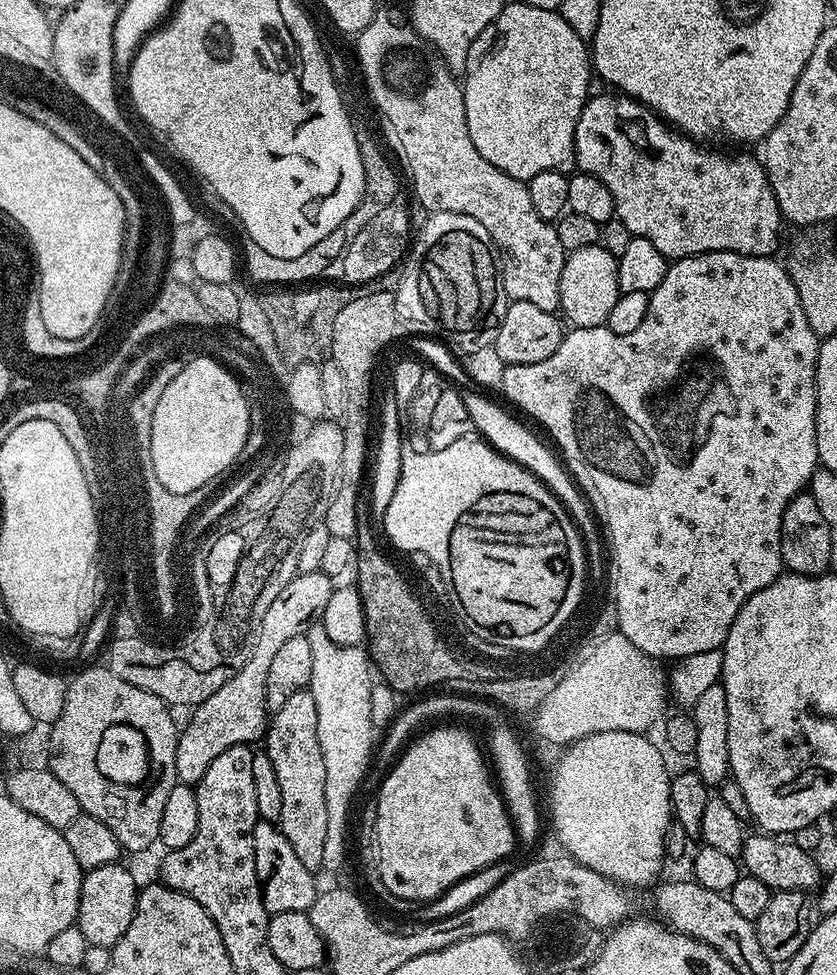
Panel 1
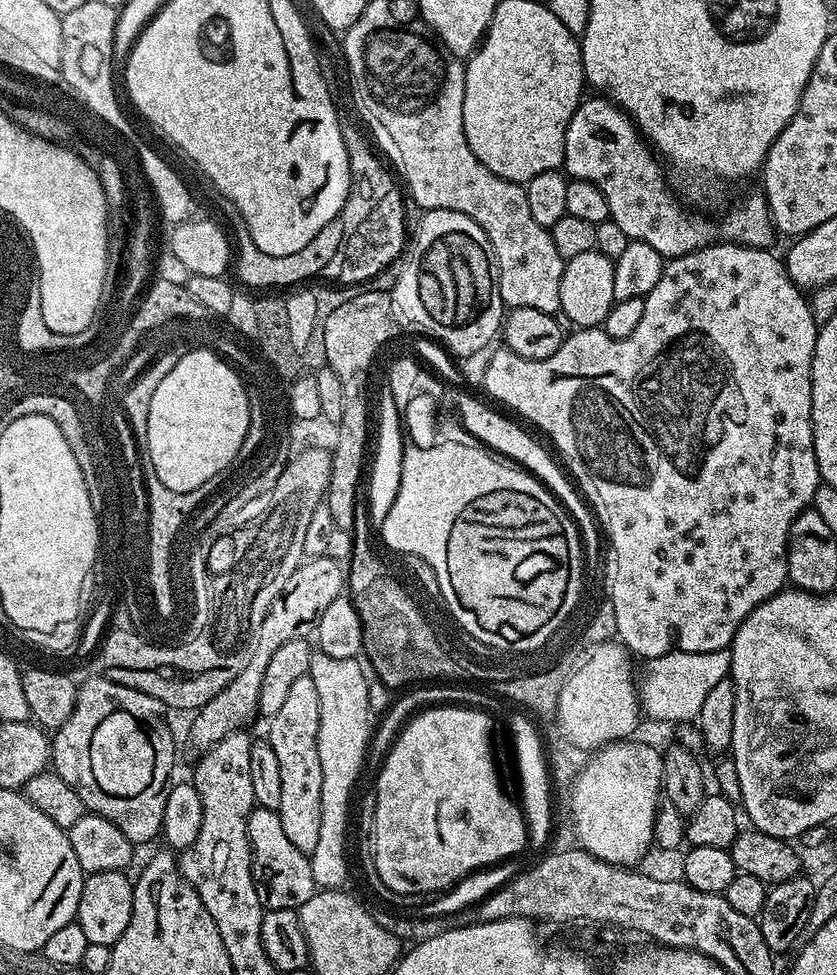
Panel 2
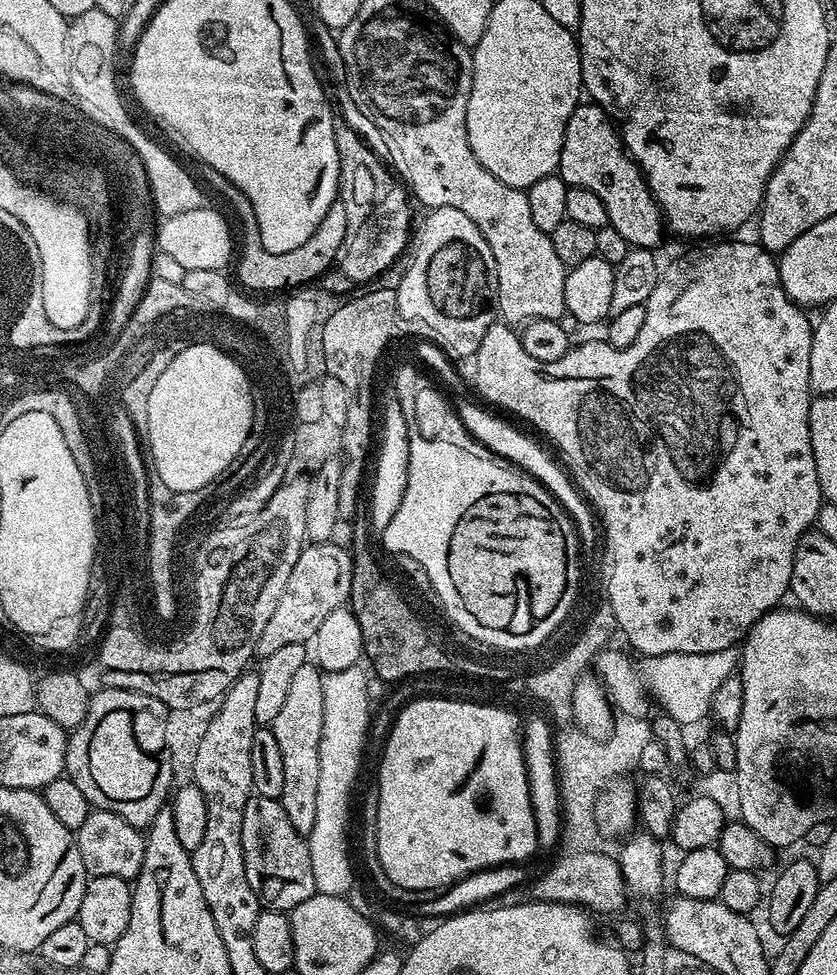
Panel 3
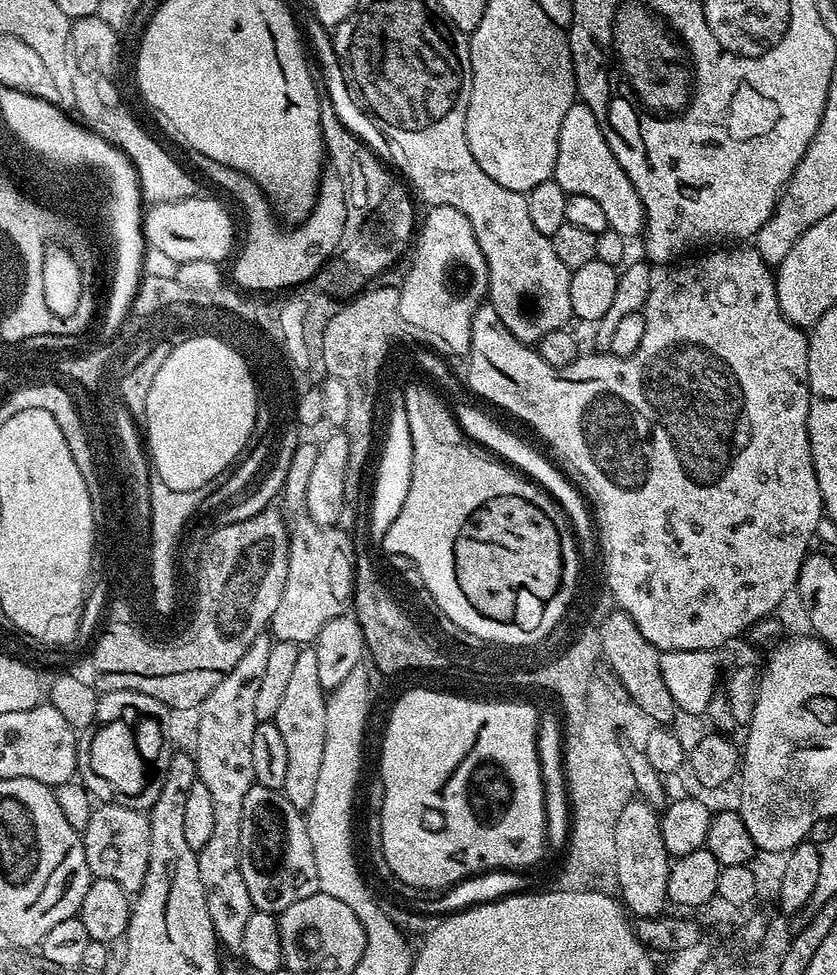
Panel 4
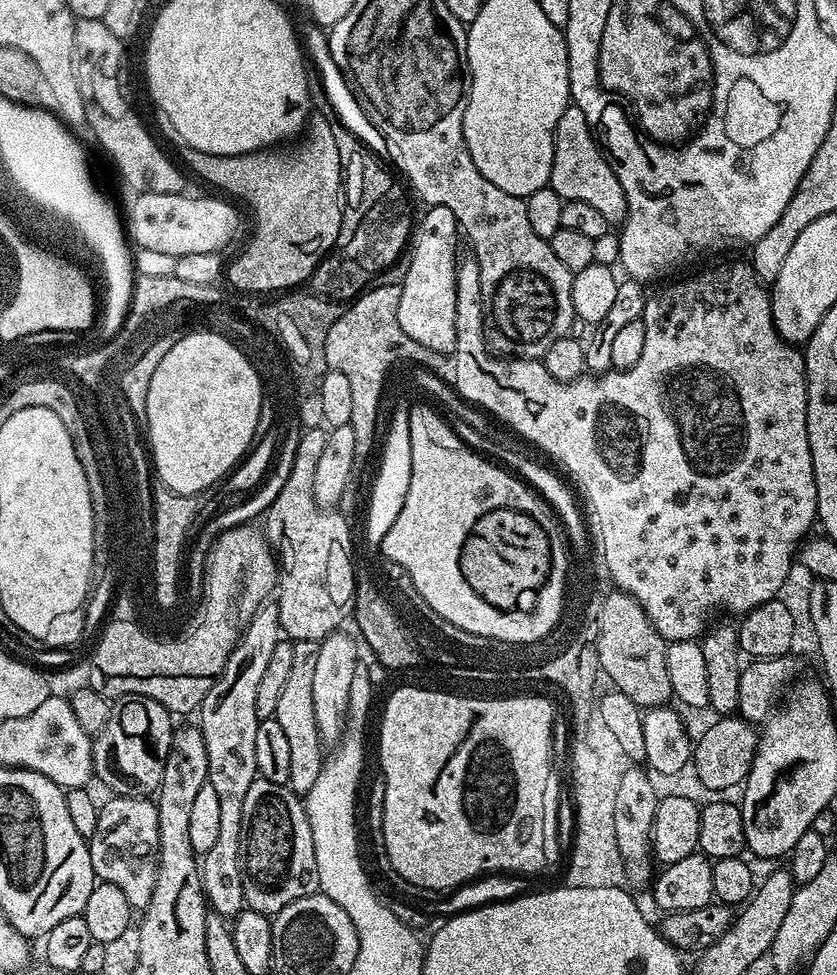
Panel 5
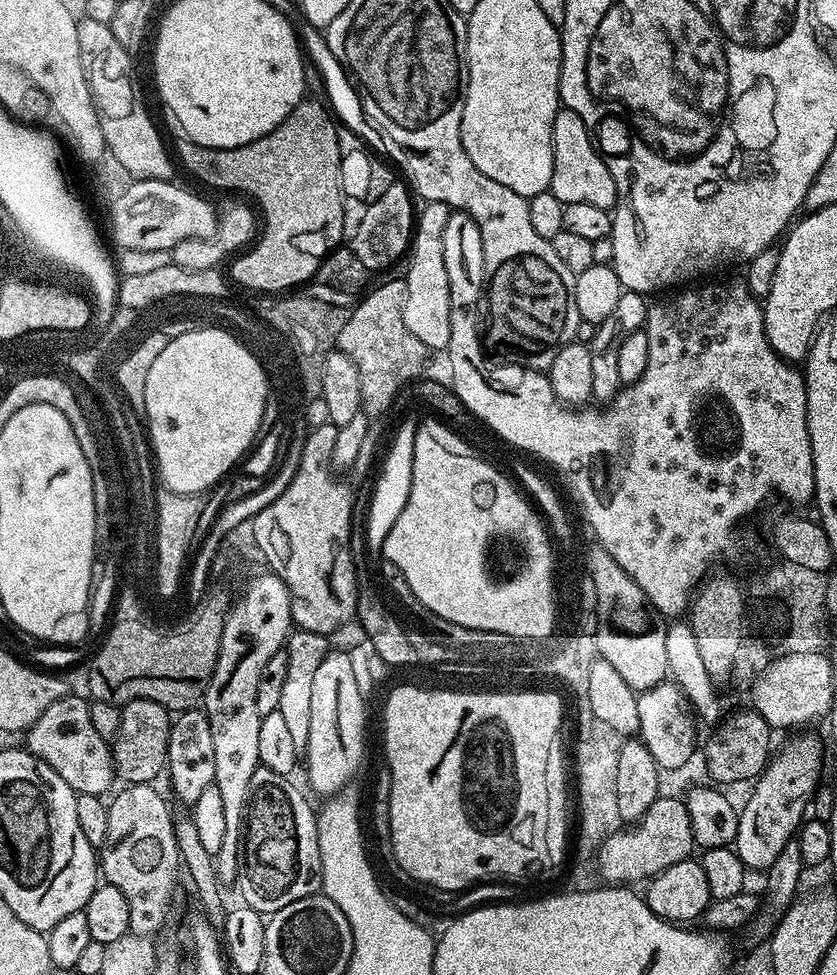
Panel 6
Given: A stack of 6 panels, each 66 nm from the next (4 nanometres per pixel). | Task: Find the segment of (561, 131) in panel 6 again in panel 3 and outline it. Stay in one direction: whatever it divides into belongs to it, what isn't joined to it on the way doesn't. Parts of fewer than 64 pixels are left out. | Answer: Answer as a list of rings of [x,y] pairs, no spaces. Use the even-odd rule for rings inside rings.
[[[577,104],[562,142],[558,175],[569,188],[585,188],[602,198],[608,223],[633,248],[659,249],[660,239],[666,236],[664,215],[660,212],[652,191],[640,173],[640,167],[624,151],[624,142],[615,124],[597,104]]]

